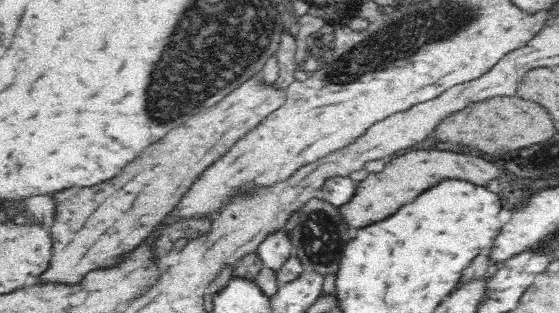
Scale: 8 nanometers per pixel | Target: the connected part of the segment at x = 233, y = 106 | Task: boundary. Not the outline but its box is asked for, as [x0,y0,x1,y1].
[38,76,286,286]

